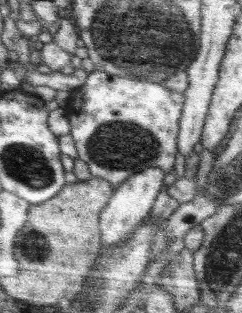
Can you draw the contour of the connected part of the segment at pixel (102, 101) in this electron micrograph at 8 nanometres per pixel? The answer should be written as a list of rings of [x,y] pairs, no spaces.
[[[92,69],[85,83],[72,92],[71,102],[65,105],[65,115],[70,121],[68,133],[73,137],[75,147],[89,168],[93,178],[109,180],[116,188],[121,183],[150,167],[158,167],[167,173],[173,169],[178,151],[178,134],[181,133],[181,117],[184,97],[181,92],[173,91],[161,83],[123,78],[106,71]]]

